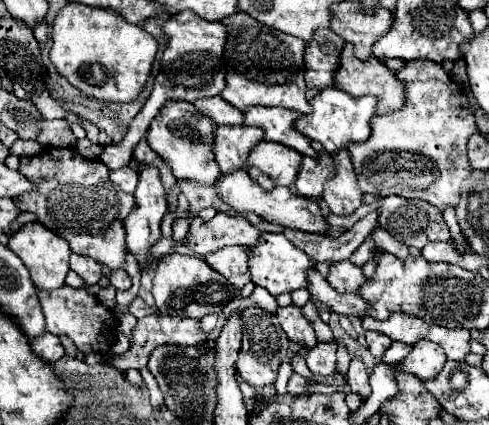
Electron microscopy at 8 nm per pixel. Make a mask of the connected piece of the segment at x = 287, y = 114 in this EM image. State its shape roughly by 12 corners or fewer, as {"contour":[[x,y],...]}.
{"contour":[[254,106],[248,126],[264,140],[286,144],[304,156],[318,156],[312,140],[298,134],[288,108]]}

